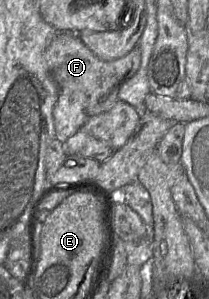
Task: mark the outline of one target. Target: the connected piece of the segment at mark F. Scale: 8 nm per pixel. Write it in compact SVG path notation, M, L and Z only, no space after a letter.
M62 32L57 34L46 49L45 59L60 92L79 90L86 95L87 116L90 118L107 112L119 101L119 89L138 71L141 53L138 47L135 47L119 59L104 61L83 43L79 33Z

